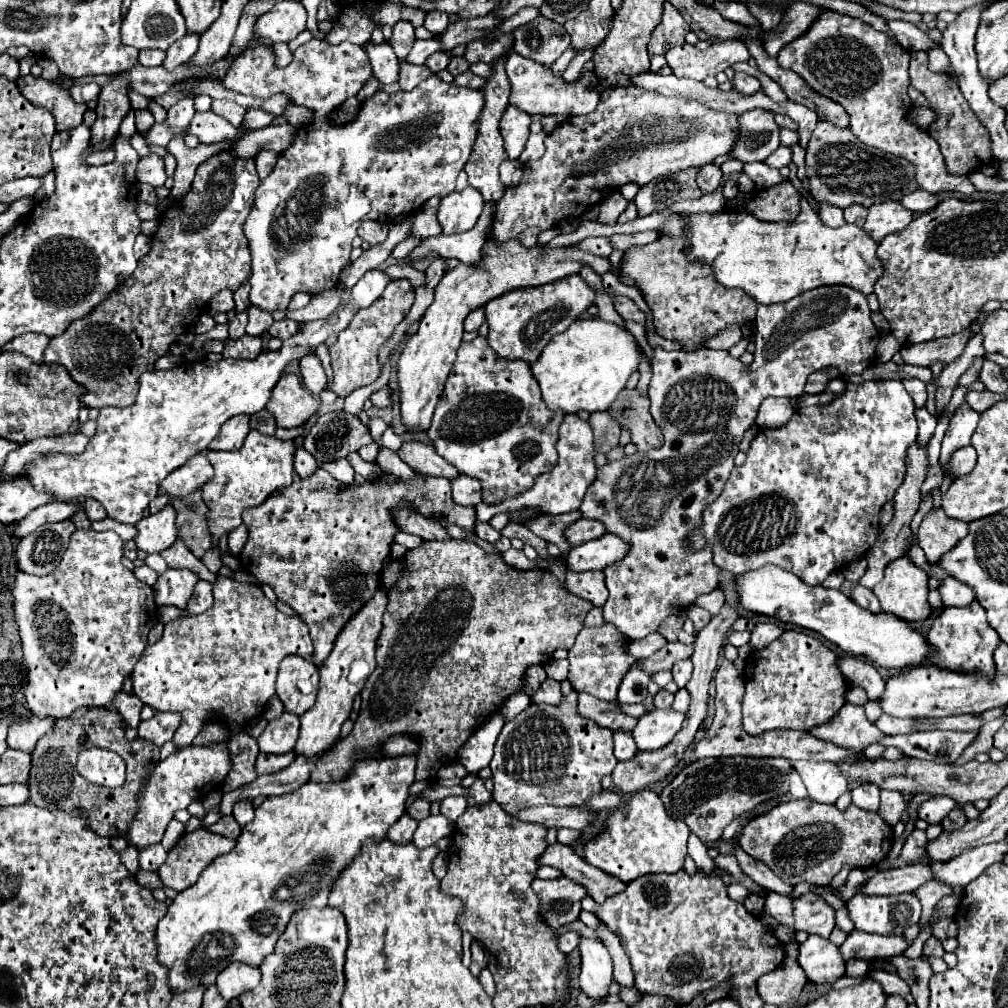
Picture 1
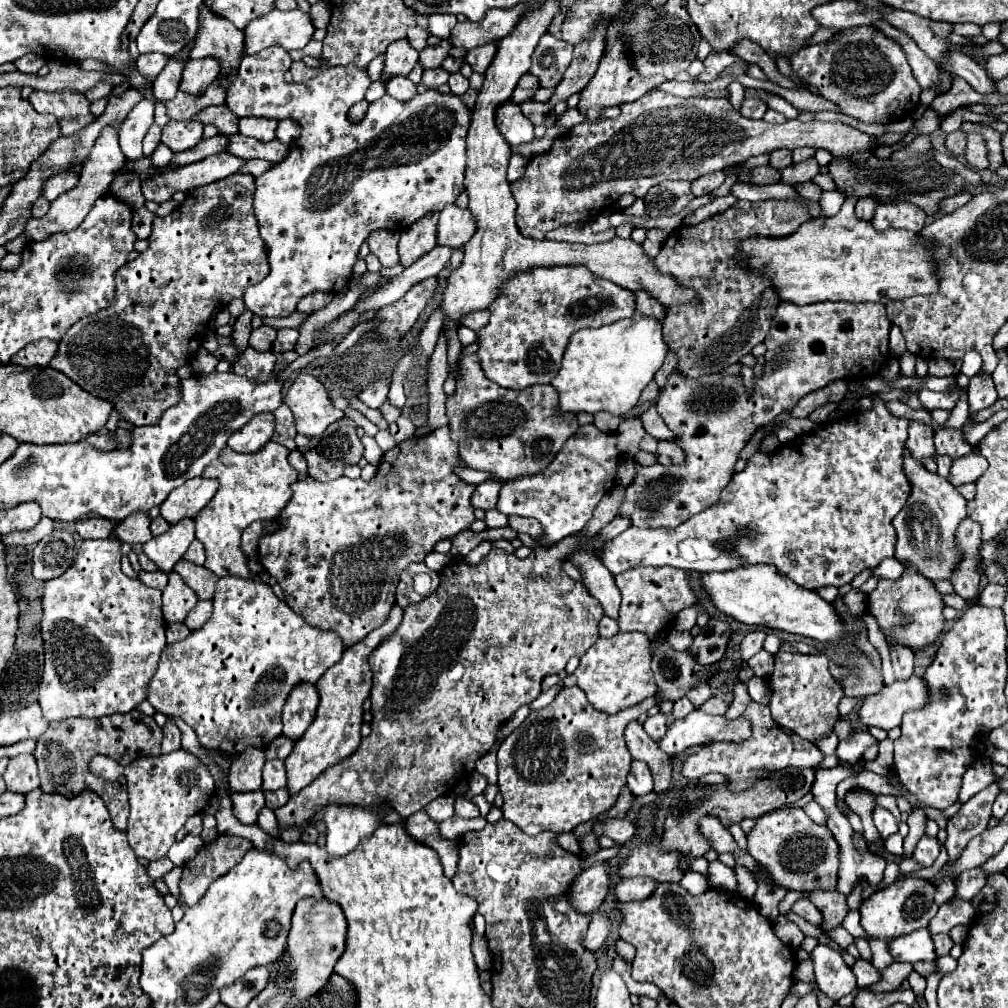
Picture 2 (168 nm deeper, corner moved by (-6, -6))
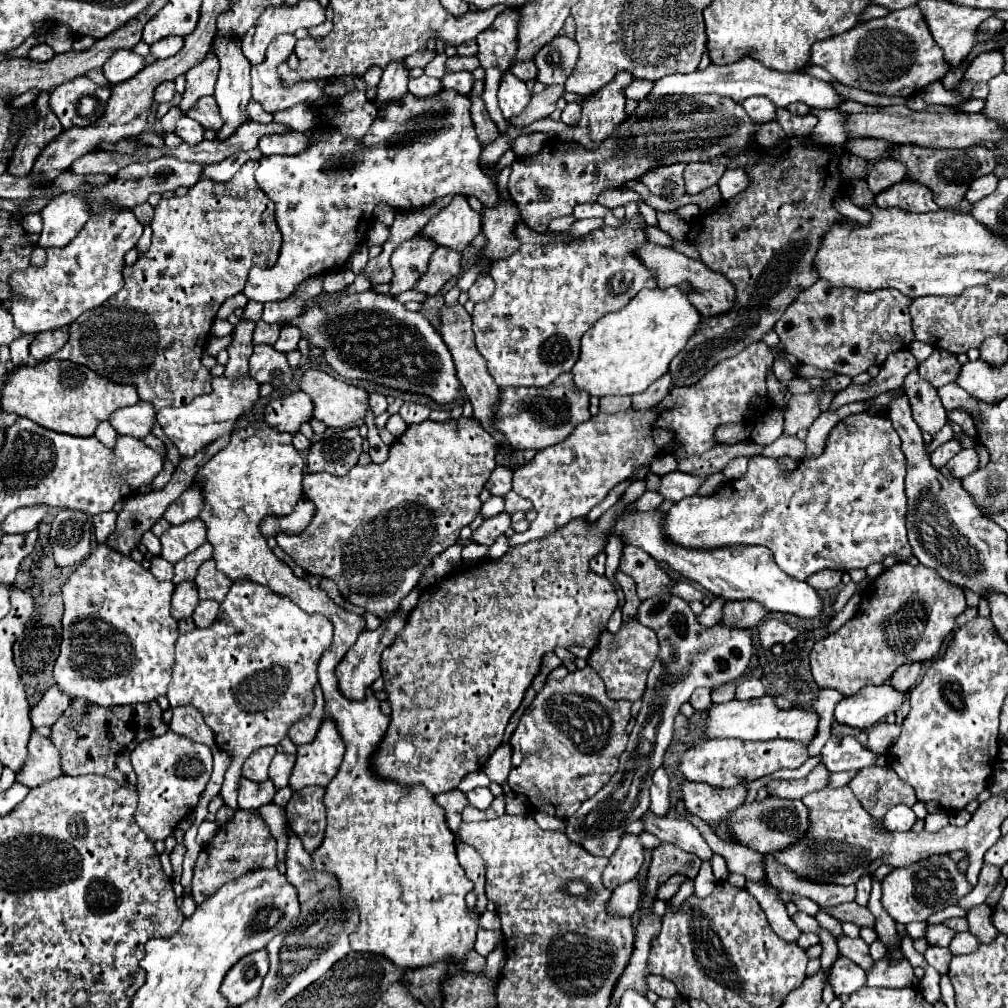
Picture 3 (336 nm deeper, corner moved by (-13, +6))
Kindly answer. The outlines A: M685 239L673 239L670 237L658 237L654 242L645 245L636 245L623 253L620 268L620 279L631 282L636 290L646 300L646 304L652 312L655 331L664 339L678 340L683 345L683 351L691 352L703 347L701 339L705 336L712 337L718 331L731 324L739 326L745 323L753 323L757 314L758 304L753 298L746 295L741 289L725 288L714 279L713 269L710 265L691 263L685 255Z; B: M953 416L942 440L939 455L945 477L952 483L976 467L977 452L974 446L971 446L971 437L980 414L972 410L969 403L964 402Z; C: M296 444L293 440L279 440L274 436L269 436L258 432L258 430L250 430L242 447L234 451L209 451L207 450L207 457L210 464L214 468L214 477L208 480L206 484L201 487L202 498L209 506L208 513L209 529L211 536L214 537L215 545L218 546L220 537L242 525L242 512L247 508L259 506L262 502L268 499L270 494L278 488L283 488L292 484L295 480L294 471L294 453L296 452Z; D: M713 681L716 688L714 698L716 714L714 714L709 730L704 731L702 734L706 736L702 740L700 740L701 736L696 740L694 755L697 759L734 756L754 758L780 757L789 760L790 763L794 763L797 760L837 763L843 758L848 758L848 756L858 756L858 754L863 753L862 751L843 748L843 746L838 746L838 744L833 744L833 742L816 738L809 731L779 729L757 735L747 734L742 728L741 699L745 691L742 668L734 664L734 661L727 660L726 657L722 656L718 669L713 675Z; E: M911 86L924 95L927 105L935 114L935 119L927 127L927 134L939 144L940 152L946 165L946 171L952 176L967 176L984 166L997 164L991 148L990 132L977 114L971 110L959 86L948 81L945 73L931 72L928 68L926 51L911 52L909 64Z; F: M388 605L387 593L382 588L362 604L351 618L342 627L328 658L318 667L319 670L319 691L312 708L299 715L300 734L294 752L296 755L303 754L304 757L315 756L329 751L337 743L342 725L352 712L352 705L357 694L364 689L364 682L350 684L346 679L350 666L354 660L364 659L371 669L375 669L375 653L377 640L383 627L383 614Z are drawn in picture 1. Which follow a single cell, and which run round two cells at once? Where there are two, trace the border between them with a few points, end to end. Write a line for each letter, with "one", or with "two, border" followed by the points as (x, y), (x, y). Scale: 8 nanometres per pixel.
A: one
B: two, border (970, 445), (966, 444), (960, 447), (949, 460), (949, 468), (958, 477)
C: one
D: one
E: one
F: one

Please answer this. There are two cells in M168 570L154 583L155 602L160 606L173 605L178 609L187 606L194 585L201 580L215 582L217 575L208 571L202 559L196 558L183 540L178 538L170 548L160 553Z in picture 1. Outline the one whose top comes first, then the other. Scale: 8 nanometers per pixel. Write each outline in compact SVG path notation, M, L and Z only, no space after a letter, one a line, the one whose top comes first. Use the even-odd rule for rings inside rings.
M178 538L174 541L174 544L170 548L160 553L160 556L164 558L166 564L170 568L187 568L195 575L198 575L199 579L207 580L207 582L215 582L217 575L208 571L206 565L203 564L202 559L196 558L192 551L189 550L183 540Z
M169 567L166 572L159 575L158 581L154 583L156 604L158 607L173 605L178 609L185 608L197 582L199 582L198 575L190 569Z

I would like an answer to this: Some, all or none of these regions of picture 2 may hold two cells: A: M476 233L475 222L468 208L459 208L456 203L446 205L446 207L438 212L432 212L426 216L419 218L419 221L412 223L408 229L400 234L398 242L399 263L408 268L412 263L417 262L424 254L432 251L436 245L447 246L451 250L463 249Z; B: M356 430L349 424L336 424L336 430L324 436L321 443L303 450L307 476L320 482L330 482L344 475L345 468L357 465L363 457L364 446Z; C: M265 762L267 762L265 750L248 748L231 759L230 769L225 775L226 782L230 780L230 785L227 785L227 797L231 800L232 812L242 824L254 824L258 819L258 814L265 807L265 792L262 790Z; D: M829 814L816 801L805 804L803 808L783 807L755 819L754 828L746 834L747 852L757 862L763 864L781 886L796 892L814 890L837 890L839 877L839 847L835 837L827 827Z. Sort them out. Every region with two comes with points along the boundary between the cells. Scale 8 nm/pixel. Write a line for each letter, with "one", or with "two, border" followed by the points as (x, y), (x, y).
A: two, border (439, 213), (435, 228), (437, 244)
B: one
C: two, border (228, 788), (240, 792), (261, 789)
D: two, border (803, 808), (803, 811), (812, 820), (826, 825)

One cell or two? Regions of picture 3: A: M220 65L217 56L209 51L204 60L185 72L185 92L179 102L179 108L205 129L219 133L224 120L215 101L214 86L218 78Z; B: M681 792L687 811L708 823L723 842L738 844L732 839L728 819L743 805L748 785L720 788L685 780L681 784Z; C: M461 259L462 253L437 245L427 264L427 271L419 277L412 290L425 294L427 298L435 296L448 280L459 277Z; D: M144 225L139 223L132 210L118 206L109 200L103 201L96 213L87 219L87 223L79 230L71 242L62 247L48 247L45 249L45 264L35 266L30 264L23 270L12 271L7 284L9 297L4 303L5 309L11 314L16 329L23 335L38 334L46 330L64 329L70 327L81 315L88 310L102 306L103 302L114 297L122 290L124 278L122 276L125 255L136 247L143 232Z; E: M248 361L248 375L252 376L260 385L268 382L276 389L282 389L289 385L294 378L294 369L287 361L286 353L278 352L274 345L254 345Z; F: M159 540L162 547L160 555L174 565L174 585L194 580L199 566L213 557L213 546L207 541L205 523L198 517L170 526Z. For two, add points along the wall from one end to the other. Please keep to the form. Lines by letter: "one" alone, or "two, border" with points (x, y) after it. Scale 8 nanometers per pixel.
A: two, border (211, 95), (201, 97), (185, 112)
B: one
C: one
D: one
E: one
F: two, border (206, 541), (190, 552), (174, 565)

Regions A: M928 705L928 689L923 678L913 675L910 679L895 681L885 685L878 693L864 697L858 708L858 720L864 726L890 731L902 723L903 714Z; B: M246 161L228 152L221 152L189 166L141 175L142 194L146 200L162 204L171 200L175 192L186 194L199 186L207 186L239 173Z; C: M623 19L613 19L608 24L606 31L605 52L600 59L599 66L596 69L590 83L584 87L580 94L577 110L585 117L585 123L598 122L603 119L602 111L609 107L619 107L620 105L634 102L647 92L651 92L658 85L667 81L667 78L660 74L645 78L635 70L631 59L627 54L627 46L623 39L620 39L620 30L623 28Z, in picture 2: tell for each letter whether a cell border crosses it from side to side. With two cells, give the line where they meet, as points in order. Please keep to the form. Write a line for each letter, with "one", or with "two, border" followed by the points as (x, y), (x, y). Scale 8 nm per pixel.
A: one
B: one
C: one

